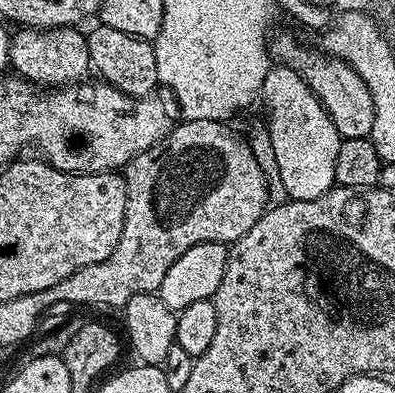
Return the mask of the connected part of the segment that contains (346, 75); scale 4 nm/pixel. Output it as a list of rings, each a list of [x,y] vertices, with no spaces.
[[[283,32],[279,37],[272,39],[269,44],[274,59],[280,65],[287,65],[295,69],[305,79],[312,93],[319,99],[325,111],[336,124],[342,139],[368,138],[373,130],[373,94],[369,86],[361,80],[361,74],[353,70],[344,60],[338,57],[328,56],[322,51],[310,52],[302,48],[289,33]]]

